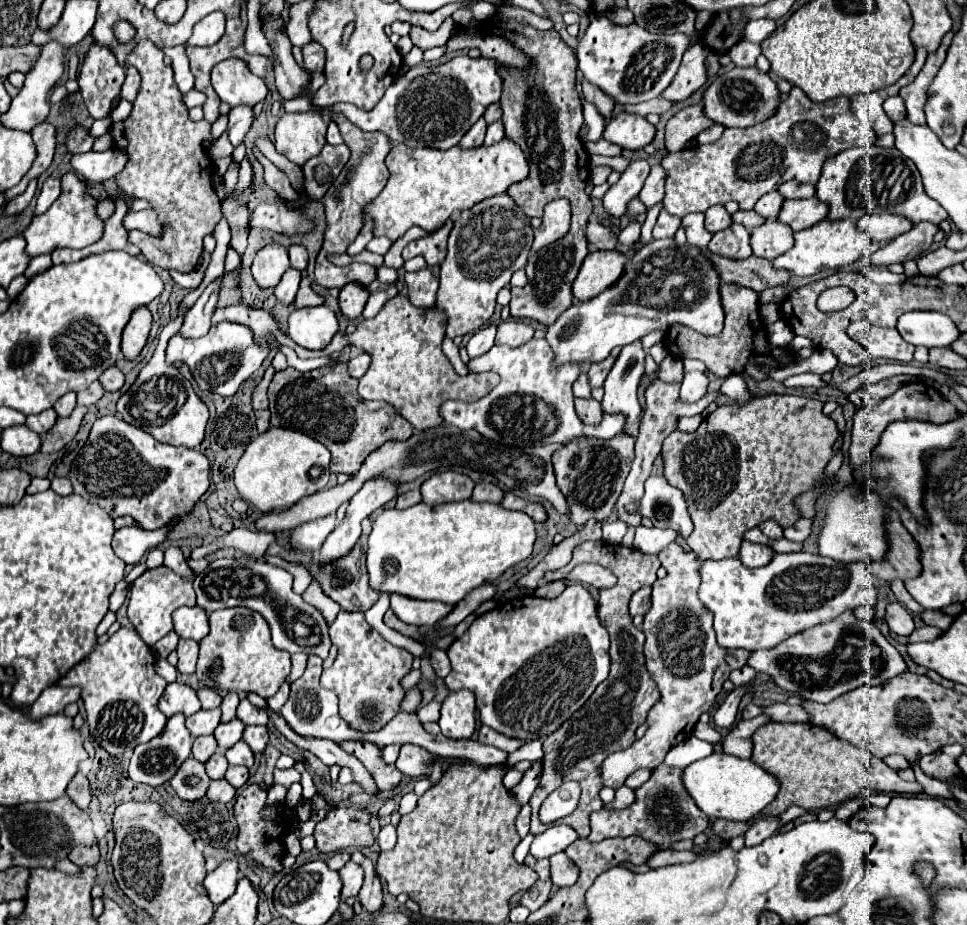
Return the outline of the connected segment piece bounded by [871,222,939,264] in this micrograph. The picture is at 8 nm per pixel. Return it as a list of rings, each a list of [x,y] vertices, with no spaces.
[[[919,222],[909,232],[891,240],[885,248],[879,248],[873,256],[873,264],[893,264],[893,262],[907,262],[923,252],[927,252],[933,244],[933,236],[937,234],[939,226],[931,222]]]

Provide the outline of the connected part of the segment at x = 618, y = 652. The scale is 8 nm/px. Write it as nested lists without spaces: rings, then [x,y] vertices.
[[[593,540],[593,542],[583,542],[575,546],[571,562],[555,572],[547,572],[543,578],[547,582],[563,578],[569,574],[573,568],[583,562],[597,562],[603,567],[609,568],[617,576],[617,584],[610,589],[601,589],[599,591],[598,614],[601,616],[601,622],[605,624],[609,636],[611,636],[611,672],[605,682],[597,686],[597,692],[589,698],[589,704],[581,708],[581,712],[575,712],[553,736],[547,736],[543,742],[543,774],[537,790],[533,792],[529,804],[533,808],[531,816],[531,832],[541,834],[549,826],[545,826],[539,820],[539,808],[543,800],[559,788],[567,780],[577,780],[581,784],[581,802],[577,810],[563,818],[561,822],[571,826],[573,830],[579,832],[579,838],[589,836],[589,814],[597,812],[603,808],[603,800],[599,796],[603,788],[603,780],[599,774],[599,768],[603,760],[617,752],[625,750],[635,742],[635,730],[647,720],[647,712],[659,702],[661,694],[657,690],[657,684],[653,682],[651,674],[645,668],[645,656],[643,656],[643,644],[645,636],[639,628],[633,626],[633,618],[629,614],[629,600],[631,596],[643,586],[643,584],[653,584],[657,580],[655,572],[661,568],[661,562],[655,554],[643,554],[635,548],[625,548],[617,544],[607,544],[605,540]]]

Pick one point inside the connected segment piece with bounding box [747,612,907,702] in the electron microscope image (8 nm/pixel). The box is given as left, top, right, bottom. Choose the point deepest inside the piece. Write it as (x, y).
(820, 665)

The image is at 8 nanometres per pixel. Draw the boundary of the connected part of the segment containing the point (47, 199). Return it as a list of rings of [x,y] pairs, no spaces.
[[[47,178],[41,194],[37,196],[37,206],[35,206],[35,214],[43,214],[49,210],[49,206],[59,198],[61,194],[61,180],[59,178]]]

